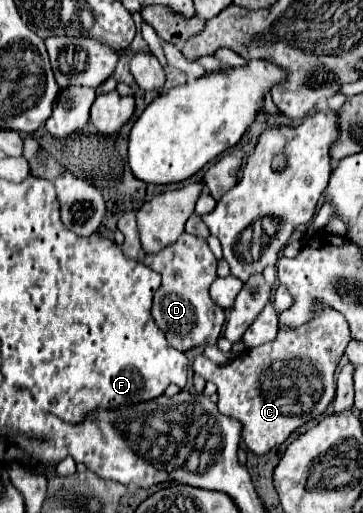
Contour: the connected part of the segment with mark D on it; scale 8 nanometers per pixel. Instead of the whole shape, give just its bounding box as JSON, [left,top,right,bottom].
[119,212,225,352]

